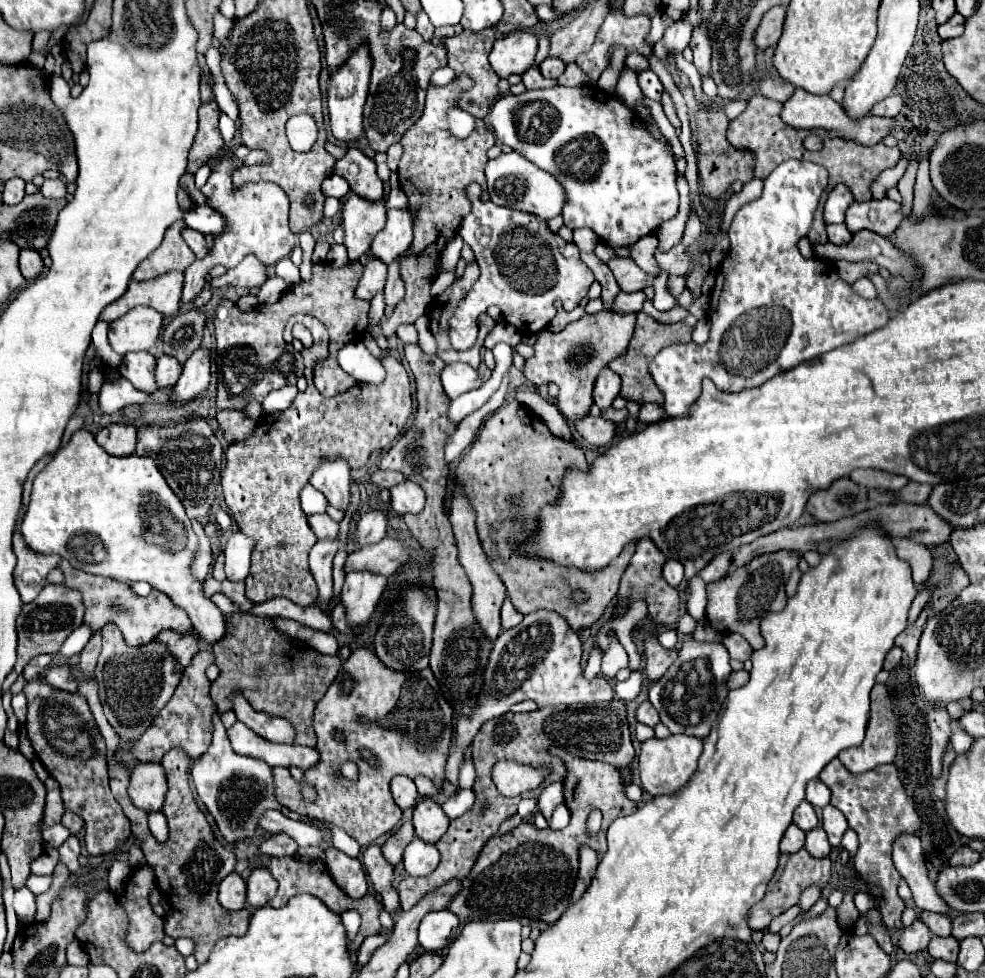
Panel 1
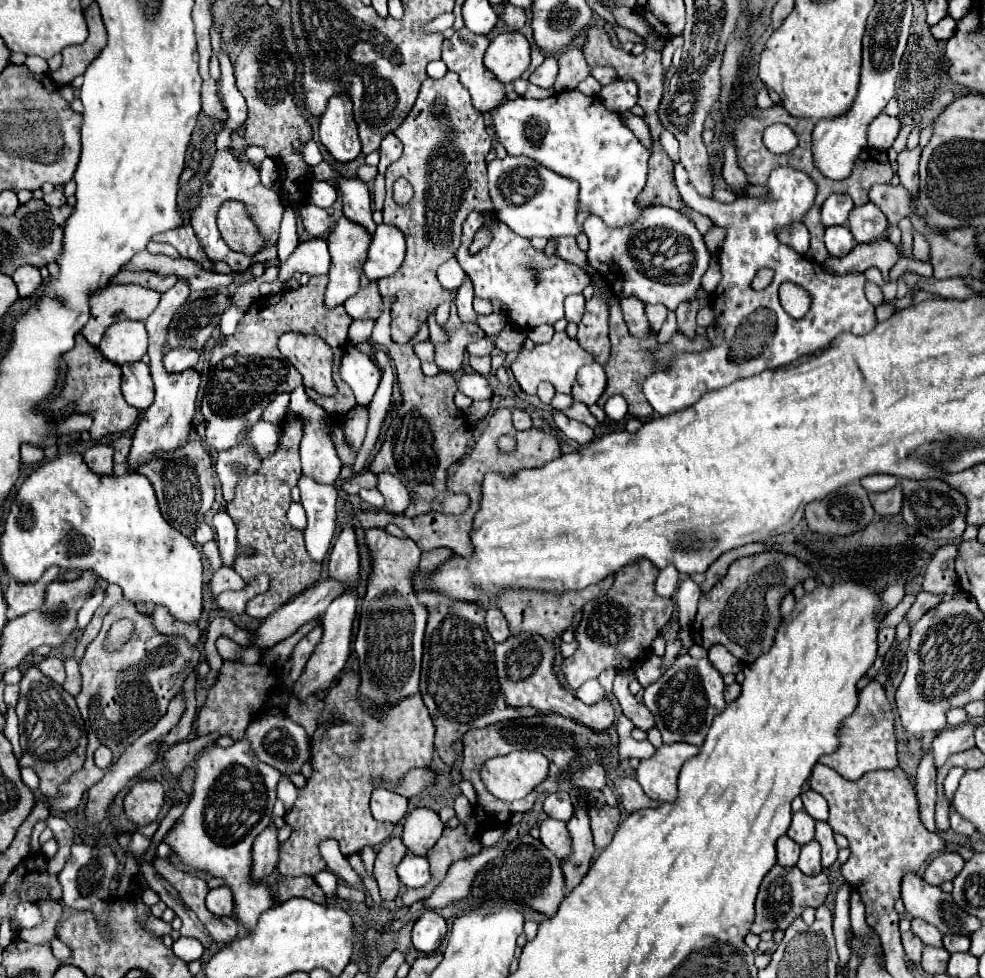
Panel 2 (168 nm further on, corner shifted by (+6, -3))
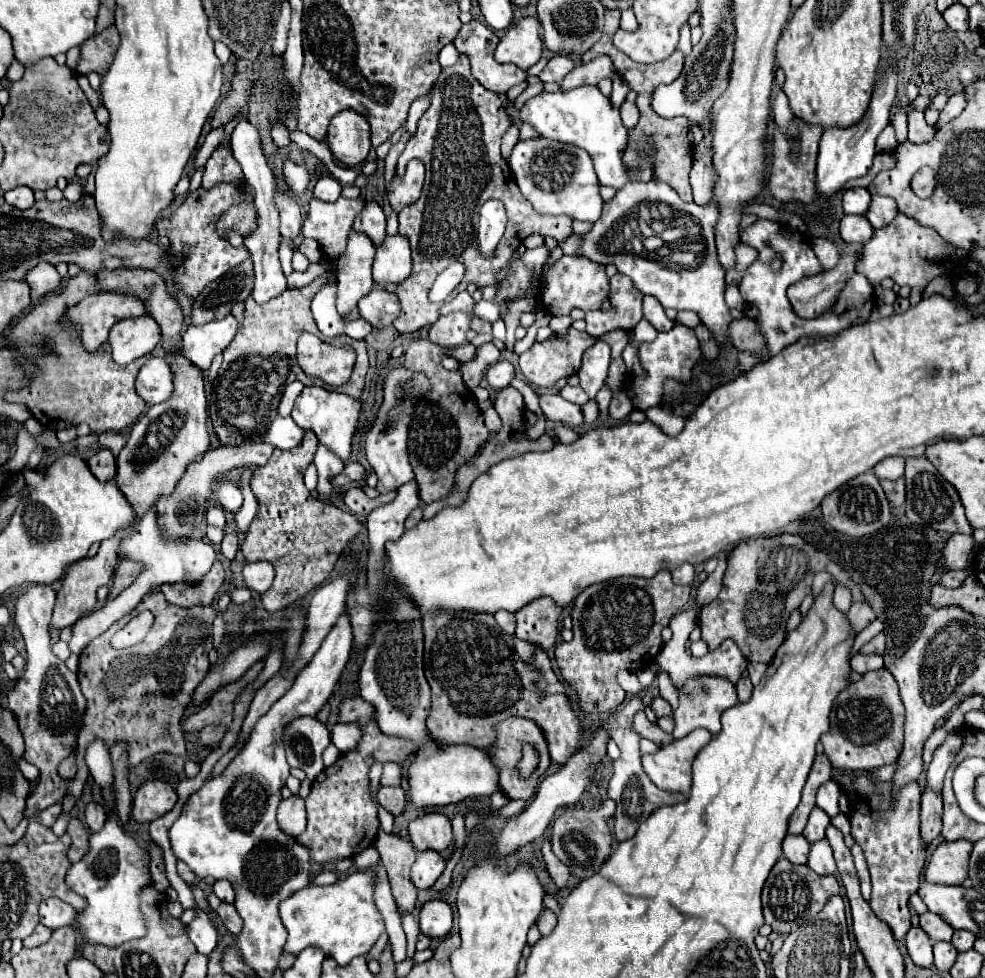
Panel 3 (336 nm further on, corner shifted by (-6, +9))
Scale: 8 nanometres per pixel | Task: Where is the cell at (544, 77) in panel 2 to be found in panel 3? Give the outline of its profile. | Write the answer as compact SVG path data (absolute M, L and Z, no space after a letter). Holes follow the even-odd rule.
M554 55L550 61L548 61L548 65L544 67L544 71L538 75L544 83L548 83L548 81L558 81L558 83L562 83L562 79L572 71L572 67L574 67L574 61L568 57L568 55Z

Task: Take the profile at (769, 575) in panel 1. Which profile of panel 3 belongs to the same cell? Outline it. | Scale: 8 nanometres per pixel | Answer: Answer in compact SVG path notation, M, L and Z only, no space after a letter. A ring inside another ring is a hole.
M782 533L776 537L760 537L738 543L728 555L724 587L718 599L700 609L698 625L702 629L702 639L708 643L710 651L724 639L734 639L748 661L770 663L776 649L784 643L790 611L800 607L802 599L810 593L812 577L818 571L828 571L838 583L848 585L854 601L864 599L860 587L848 581L848 573L802 537Z

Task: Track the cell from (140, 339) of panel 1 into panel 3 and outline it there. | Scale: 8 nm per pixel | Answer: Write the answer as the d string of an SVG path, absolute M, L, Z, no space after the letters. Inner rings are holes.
M150 315L118 321L110 329L112 357L116 357L116 363L128 365L138 357L152 353L160 339L162 339L160 325Z

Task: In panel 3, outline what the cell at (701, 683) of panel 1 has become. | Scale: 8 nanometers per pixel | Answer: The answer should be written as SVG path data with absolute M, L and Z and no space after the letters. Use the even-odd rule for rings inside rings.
M700 675L700 677L688 679L678 689L678 699L680 699L680 703L678 703L676 711L672 713L672 717L676 721L676 727L672 731L674 739L682 739L684 735L688 735L690 731L694 731L698 727L708 729L712 735L720 733L720 715L722 715L722 711L738 703L736 687L728 679L716 677L716 675Z

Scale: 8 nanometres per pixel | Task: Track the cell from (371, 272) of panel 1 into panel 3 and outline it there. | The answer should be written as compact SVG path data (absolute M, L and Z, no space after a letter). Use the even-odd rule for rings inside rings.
M372 289L368 295L364 295L358 303L360 315L372 323L372 327L388 327L396 315L400 313L398 297L384 289Z

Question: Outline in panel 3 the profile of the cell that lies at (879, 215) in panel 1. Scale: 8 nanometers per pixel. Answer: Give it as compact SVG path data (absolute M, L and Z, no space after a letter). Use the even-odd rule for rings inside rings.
M874 195L872 201L870 201L870 207L866 211L866 219L870 221L870 225L874 229L880 229L880 227L888 225L896 217L896 213L898 213L896 201L892 197Z

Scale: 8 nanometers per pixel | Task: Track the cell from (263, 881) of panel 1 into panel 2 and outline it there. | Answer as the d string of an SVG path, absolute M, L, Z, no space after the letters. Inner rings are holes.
M274 825L266 827L256 841L254 841L254 865L252 865L252 877L264 879L266 875L272 875L278 865L278 849L280 843L276 839L278 829Z

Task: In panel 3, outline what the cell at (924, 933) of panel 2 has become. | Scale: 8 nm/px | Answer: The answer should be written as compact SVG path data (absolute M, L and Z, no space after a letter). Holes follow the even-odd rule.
M926 911L920 915L920 927L930 935L932 941L950 941L954 929L944 923L944 919L940 919L940 915Z

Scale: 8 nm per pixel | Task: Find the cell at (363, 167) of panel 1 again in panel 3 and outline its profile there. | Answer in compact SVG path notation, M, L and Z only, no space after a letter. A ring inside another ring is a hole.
M366 201L354 221L354 229L366 233L374 245L380 245L386 235L386 215L376 201Z

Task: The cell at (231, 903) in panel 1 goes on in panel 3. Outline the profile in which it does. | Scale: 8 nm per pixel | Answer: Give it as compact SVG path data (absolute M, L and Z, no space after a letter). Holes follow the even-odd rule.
M216 881L214 885L212 885L212 891L216 893L216 897L220 899L220 901L226 901L226 903L234 903L234 887L232 887L232 883L230 881Z

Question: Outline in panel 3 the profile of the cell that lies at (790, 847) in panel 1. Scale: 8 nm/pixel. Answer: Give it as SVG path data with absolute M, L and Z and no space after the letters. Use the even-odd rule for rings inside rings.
M786 835L782 849L784 849L784 857L790 859L792 863L806 863L810 843L804 839L804 835Z

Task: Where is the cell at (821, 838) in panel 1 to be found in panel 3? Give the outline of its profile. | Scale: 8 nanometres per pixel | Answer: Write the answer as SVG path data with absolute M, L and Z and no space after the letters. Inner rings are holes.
M826 839L812 843L810 855L808 855L808 867L812 871L816 871L818 875L834 875L836 873L836 861L832 857L832 847Z

